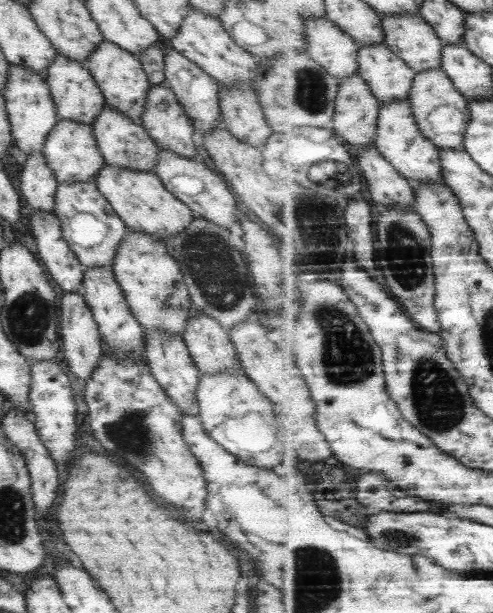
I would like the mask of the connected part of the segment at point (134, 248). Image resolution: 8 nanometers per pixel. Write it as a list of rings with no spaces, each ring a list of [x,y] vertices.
[[[145,232],[128,233],[122,239],[115,252],[111,266],[117,283],[123,290],[134,319],[144,329],[161,328],[166,332],[182,335],[186,321],[194,314],[187,286],[177,261],[169,254],[154,256],[154,238]]]

